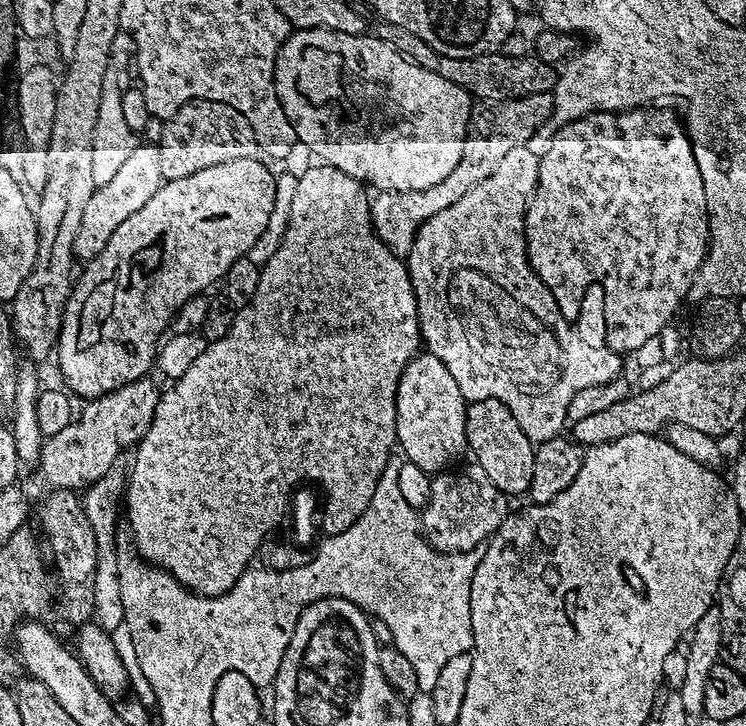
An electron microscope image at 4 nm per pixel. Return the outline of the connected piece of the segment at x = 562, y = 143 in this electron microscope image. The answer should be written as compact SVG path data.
M629 108L627 112L591 112L574 122L561 123L561 128L552 136L552 141L539 153L538 180L536 192L528 203L528 213L524 216L524 241L528 251L528 261L542 278L542 282L554 294L554 302L562 314L575 318L580 312L580 303L584 300L588 288L600 284L604 295L604 337L603 343L612 352L627 354L644 348L652 339L659 337L669 327L672 315L680 308L680 303L692 291L692 280L696 272L704 265L704 255L710 242L710 230L706 226L706 194L702 186L702 174L698 174L698 162L694 162L694 150L685 125L670 108Z

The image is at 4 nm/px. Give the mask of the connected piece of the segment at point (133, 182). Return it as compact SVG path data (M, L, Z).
M139 143L133 153L124 156L122 167L112 172L110 182L99 185L96 192L86 202L86 210L82 213L82 222L78 225L78 234L74 234L72 255L77 261L87 262L92 260L110 242L110 234L154 198L160 189L164 175L158 163L158 150L153 143Z

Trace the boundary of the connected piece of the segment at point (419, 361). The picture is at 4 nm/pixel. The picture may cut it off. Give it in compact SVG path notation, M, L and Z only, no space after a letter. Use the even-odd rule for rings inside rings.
M421 351L402 370L396 395L396 438L398 448L407 463L418 466L423 472L435 474L443 472L466 452L466 410L468 404L458 382L450 375L450 370L434 358L430 351Z

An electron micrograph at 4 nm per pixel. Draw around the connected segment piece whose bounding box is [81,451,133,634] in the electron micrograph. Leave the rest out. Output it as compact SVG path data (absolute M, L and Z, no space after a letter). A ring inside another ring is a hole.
M122 451L114 458L114 462L106 470L106 474L98 482L89 485L83 491L81 504L83 506L84 517L90 523L90 528L94 532L95 538L95 566L89 581L89 595L91 598L90 617L94 623L104 632L114 634L123 627L124 611L121 602L121 584L118 578L119 551L116 548L116 526L114 524L114 510L119 507L122 500L122 491L127 485L128 469L132 465L133 453Z

